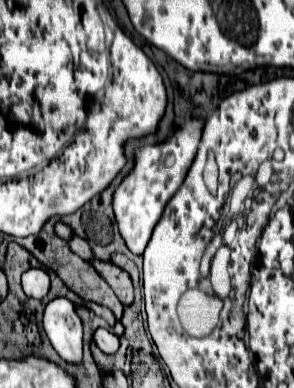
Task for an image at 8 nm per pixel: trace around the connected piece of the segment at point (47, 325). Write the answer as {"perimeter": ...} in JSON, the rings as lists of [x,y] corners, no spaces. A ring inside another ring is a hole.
{"perimeter":[[[57,297],[45,305],[43,329],[53,345],[53,349],[69,363],[81,363],[81,343],[83,343],[83,323],[75,311],[75,305]]]}

